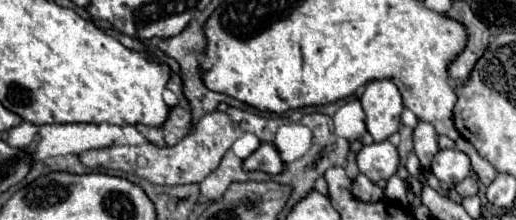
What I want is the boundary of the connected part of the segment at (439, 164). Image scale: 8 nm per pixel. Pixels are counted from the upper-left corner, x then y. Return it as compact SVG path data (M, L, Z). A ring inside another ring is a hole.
M457 148L439 150L431 162L431 172L447 186L453 186L471 174L471 164L467 160L467 154Z

